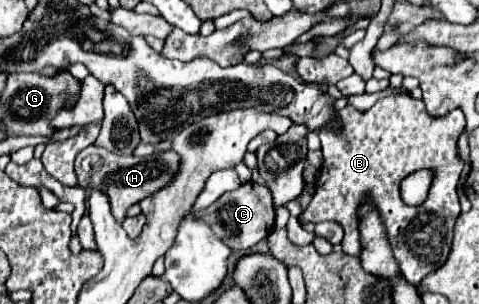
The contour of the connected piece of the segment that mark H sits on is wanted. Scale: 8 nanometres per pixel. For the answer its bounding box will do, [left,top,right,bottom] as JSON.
[75,146,179,220]

